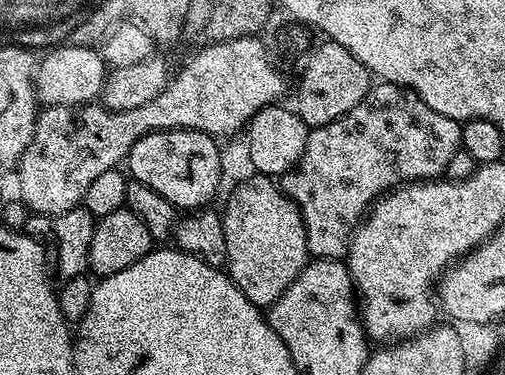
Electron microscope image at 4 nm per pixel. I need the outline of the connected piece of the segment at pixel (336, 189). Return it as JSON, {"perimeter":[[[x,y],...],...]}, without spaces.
{"perimeter":[[[378,81],[371,86],[370,92],[364,97],[364,101],[360,101],[360,105],[356,105],[356,109],[352,109],[347,115],[340,117],[336,121],[332,121],[328,125],[320,125],[311,130],[310,136],[308,137],[308,145],[304,145],[304,153],[300,157],[300,161],[291,171],[285,171],[283,175],[280,176],[280,186],[282,190],[285,191],[286,196],[300,209],[311,256],[313,256],[314,259],[341,260],[343,256],[349,252],[350,238],[352,238],[354,232],[357,231],[358,224],[362,222],[375,200],[393,191],[394,188],[401,187],[404,183],[433,181],[445,176],[449,159],[460,150],[462,150],[462,123],[459,122],[459,120],[453,119],[452,117],[444,117],[444,113],[436,113],[436,109],[432,109],[428,106],[428,104],[414,91],[410,90],[409,87],[401,87],[395,83]]]}

